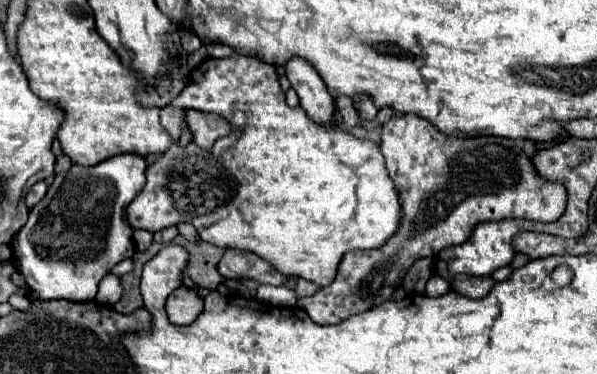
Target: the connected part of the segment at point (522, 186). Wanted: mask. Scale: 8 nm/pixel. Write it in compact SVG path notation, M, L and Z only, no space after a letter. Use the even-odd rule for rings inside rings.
M395 113L381 131L379 149L385 157L385 165L389 177L393 179L399 201L401 201L401 221L399 229L381 245L371 251L349 251L343 255L337 275L331 285L321 287L315 295L299 299L299 307L309 313L309 317L319 325L335 325L351 315L369 311L383 301L391 299L391 293L405 277L407 269L423 259L435 257L441 249L463 243L473 227L481 221L501 221L501 219L531 219L531 221L557 221L565 211L565 187L561 183L545 181L541 175L537 177L531 157L521 147L519 141L505 137L453 137L435 129L429 121L417 115L401 115Z

